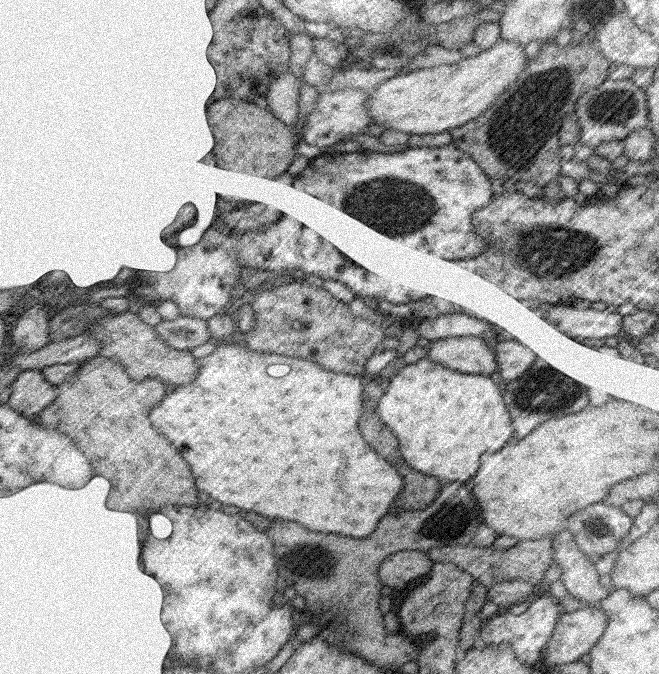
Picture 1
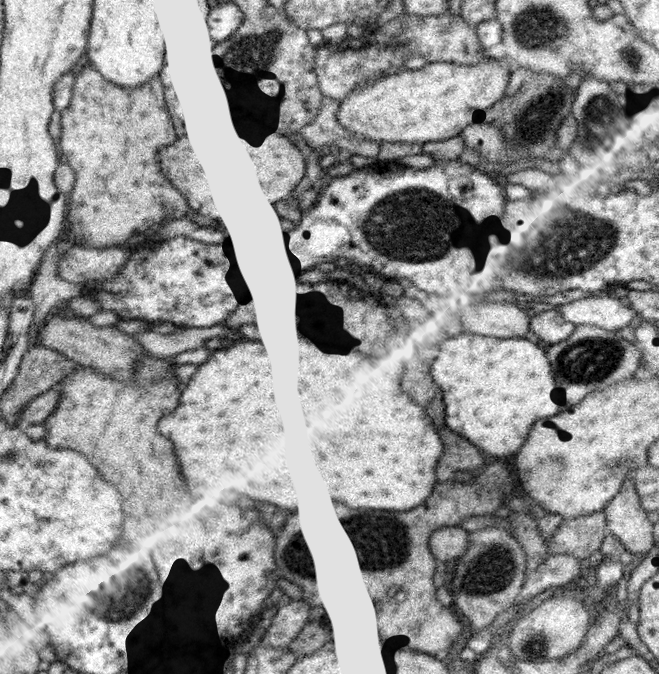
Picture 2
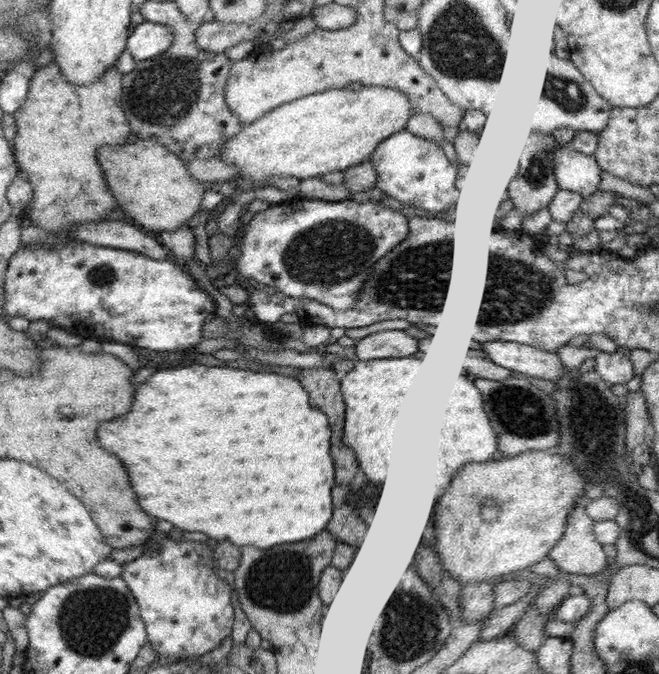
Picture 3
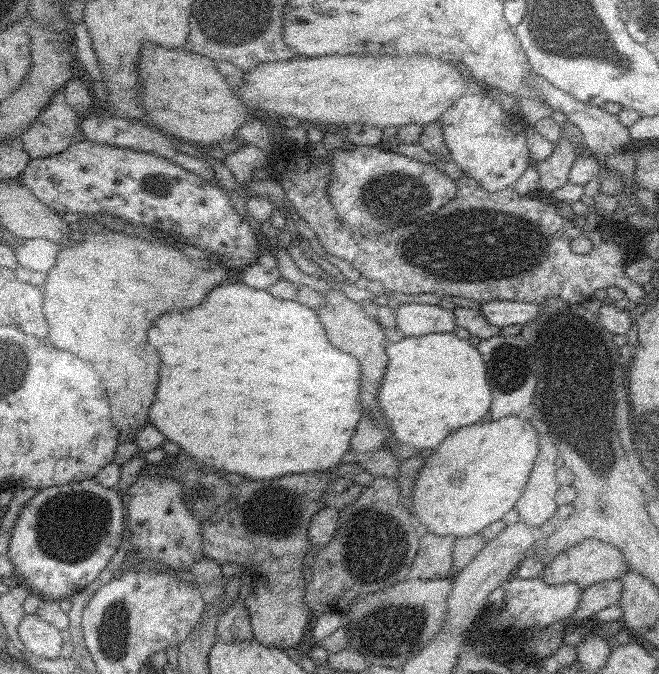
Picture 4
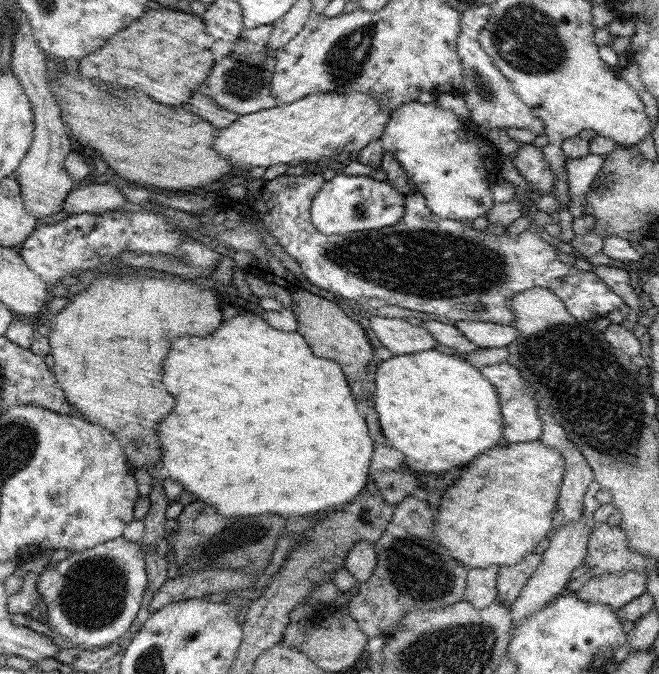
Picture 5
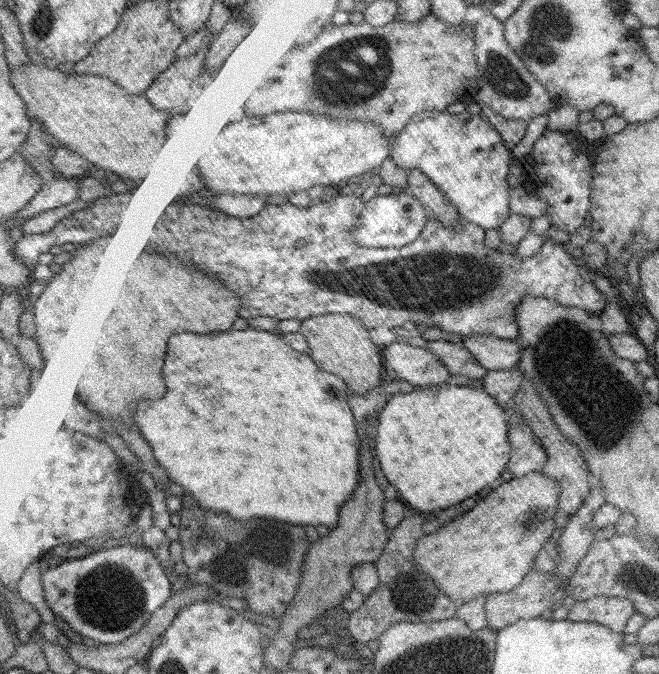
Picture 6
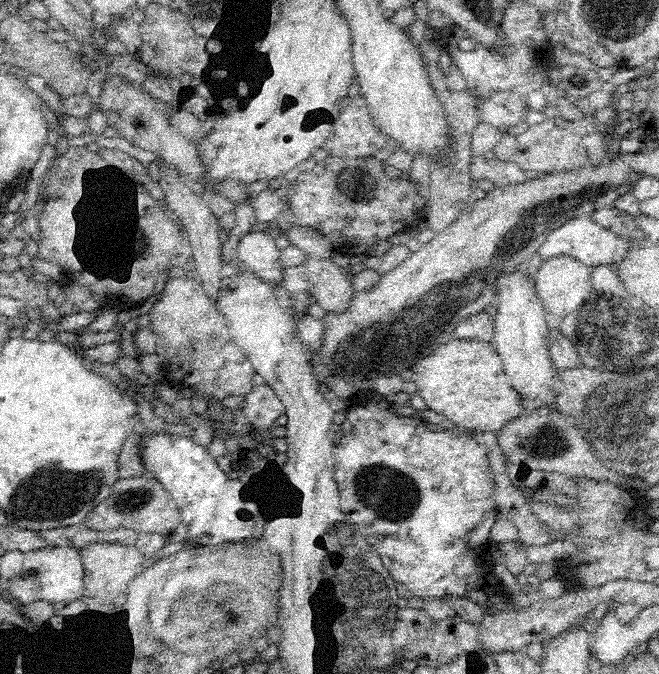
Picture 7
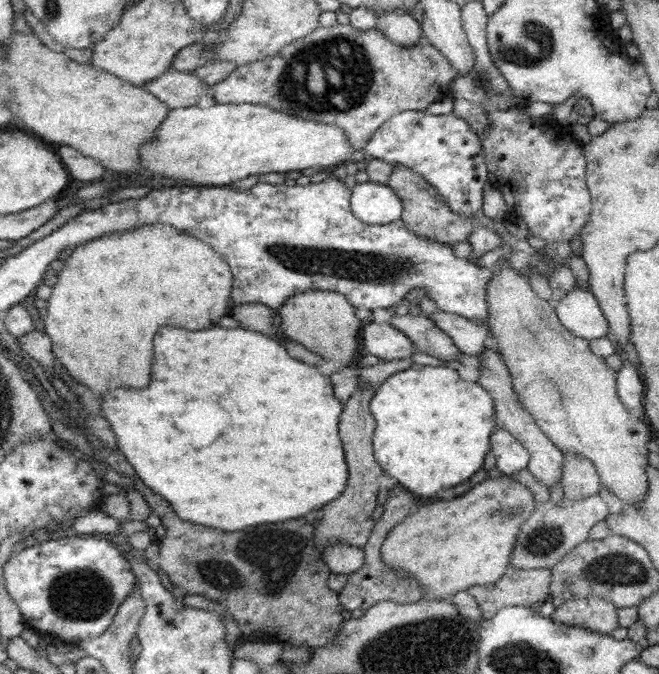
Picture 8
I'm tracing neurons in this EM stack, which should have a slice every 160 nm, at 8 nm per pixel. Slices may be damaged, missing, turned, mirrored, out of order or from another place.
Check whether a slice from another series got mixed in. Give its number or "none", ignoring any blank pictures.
7

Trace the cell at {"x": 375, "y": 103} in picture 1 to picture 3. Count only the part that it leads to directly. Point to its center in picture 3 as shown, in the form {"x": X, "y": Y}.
{"x": 333, "y": 130}

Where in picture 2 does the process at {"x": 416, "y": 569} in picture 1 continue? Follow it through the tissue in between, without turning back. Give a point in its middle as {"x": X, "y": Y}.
{"x": 447, "y": 544}

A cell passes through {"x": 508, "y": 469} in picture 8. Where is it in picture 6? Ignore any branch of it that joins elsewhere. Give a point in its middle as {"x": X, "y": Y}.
{"x": 529, "y": 458}

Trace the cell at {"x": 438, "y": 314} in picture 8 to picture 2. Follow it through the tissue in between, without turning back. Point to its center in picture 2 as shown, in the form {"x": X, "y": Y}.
{"x": 603, "y": 312}

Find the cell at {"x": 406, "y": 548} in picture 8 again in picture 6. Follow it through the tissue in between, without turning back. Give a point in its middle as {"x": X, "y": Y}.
{"x": 490, "y": 549}

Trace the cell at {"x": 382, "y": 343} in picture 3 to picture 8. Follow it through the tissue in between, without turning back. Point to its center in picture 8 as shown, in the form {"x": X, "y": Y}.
{"x": 387, "y": 343}

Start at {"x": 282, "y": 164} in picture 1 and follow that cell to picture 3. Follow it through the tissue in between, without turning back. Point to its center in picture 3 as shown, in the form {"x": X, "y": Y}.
{"x": 154, "y": 185}

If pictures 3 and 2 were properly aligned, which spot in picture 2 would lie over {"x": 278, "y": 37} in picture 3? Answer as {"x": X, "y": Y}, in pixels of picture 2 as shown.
{"x": 350, "y": 18}

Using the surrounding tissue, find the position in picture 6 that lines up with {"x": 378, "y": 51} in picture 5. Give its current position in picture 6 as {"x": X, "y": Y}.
{"x": 391, "y": 62}

